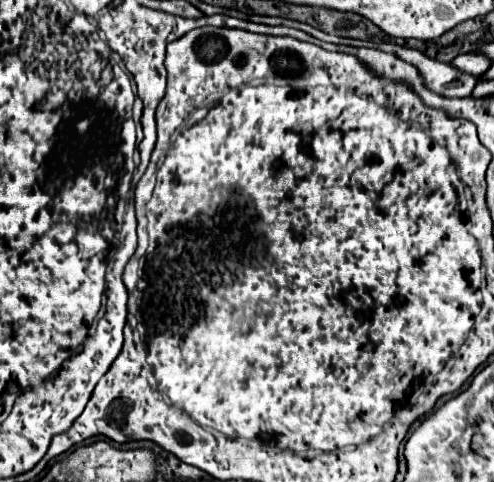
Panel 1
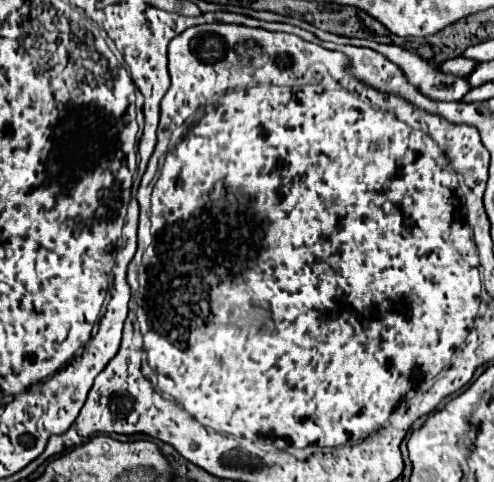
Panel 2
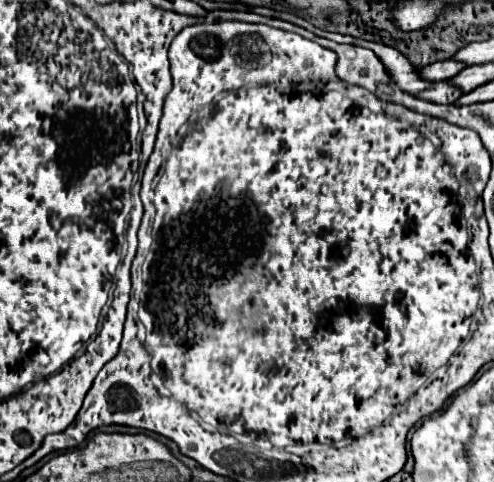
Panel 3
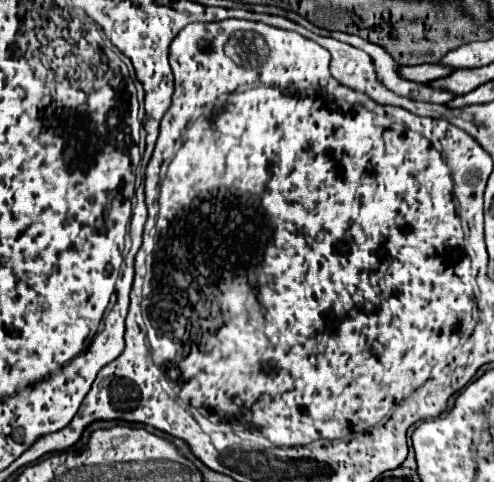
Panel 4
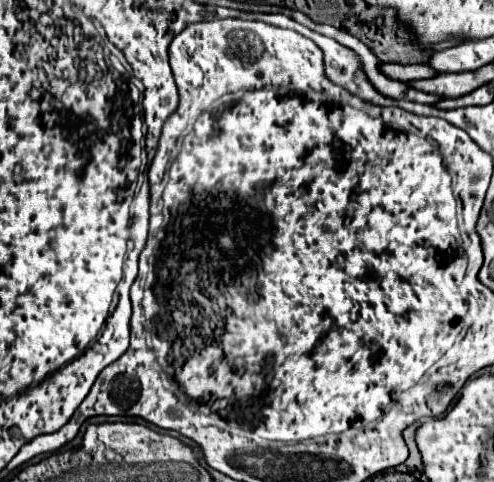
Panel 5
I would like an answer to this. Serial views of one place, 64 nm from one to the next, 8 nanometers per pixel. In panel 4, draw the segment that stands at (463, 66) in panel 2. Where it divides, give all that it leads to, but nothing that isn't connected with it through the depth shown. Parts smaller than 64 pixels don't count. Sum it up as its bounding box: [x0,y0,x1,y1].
[400,64,452,82]

